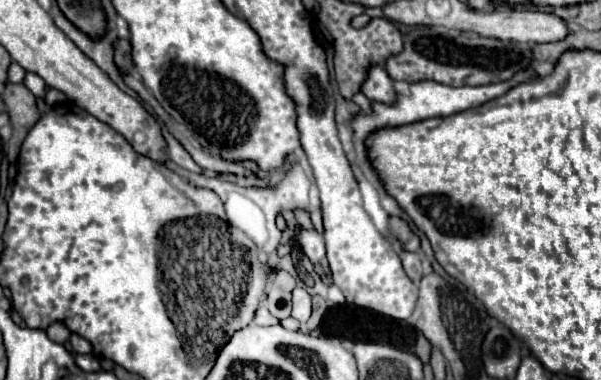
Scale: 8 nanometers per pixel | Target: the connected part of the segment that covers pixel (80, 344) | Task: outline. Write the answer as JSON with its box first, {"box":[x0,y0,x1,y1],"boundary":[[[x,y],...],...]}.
{"box":[69,333,93,353],"boundary":[[[73,333],[73,335],[71,335],[71,339],[69,339],[69,343],[73,345],[73,351],[75,351],[75,353],[91,353],[91,351],[93,351],[93,347],[91,347],[91,343],[89,343],[87,339],[83,339],[83,337],[79,337],[77,333]]]}

